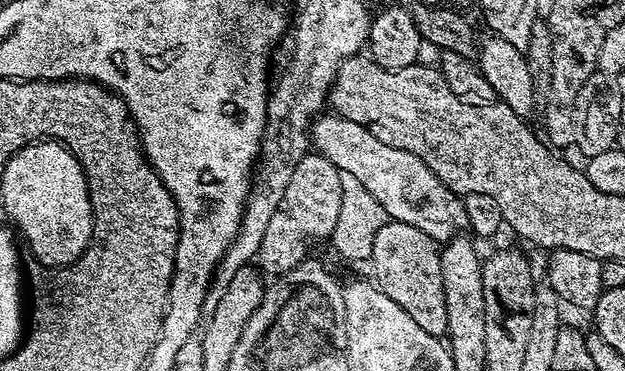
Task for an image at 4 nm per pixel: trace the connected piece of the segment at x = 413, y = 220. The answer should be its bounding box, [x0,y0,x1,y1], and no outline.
[311,113,467,245]

